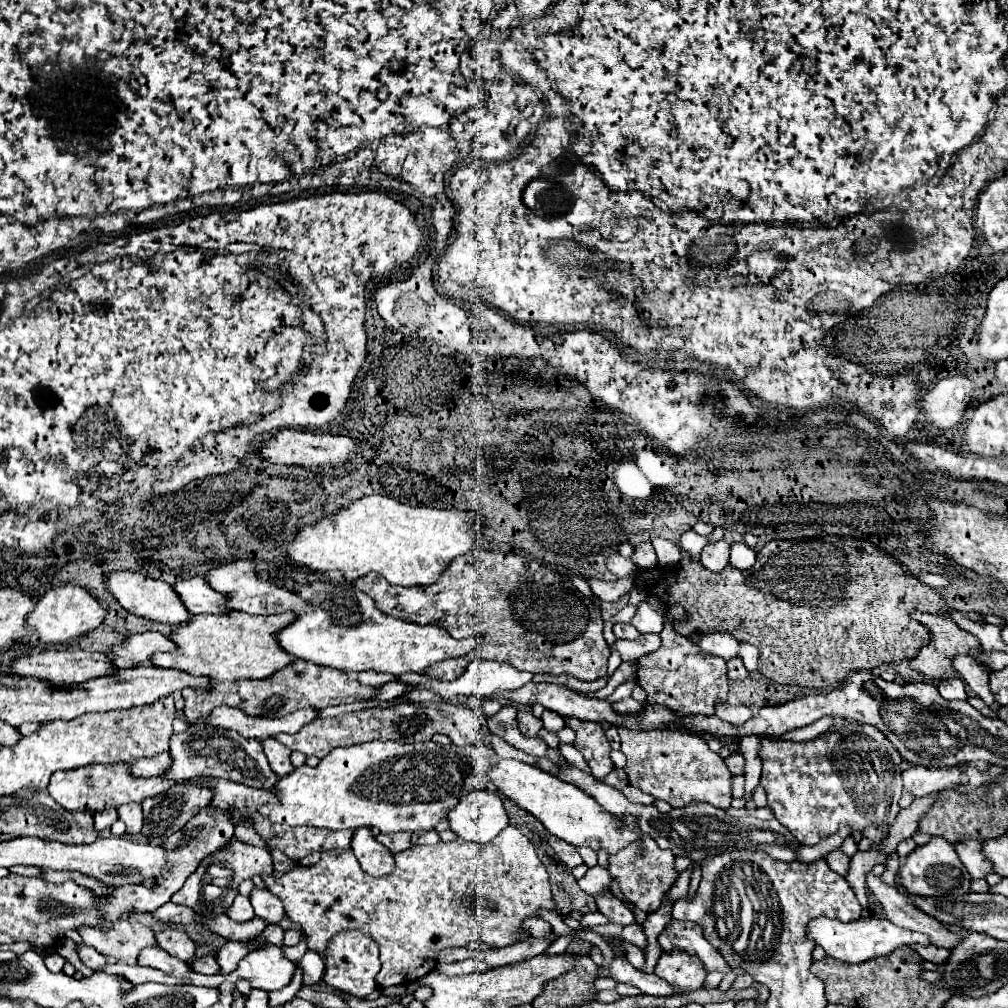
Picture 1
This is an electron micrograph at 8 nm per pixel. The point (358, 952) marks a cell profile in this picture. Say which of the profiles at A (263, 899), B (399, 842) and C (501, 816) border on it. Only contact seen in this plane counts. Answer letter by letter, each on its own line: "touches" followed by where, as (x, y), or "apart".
A: touches (279, 899)
B: touches (404, 850)
C: touches (478, 842)

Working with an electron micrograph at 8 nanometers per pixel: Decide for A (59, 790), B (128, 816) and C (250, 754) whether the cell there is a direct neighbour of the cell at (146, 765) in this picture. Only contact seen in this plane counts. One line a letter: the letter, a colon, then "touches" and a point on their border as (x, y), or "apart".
A: touches (142, 776)
B: apart
C: touches (170, 764)

